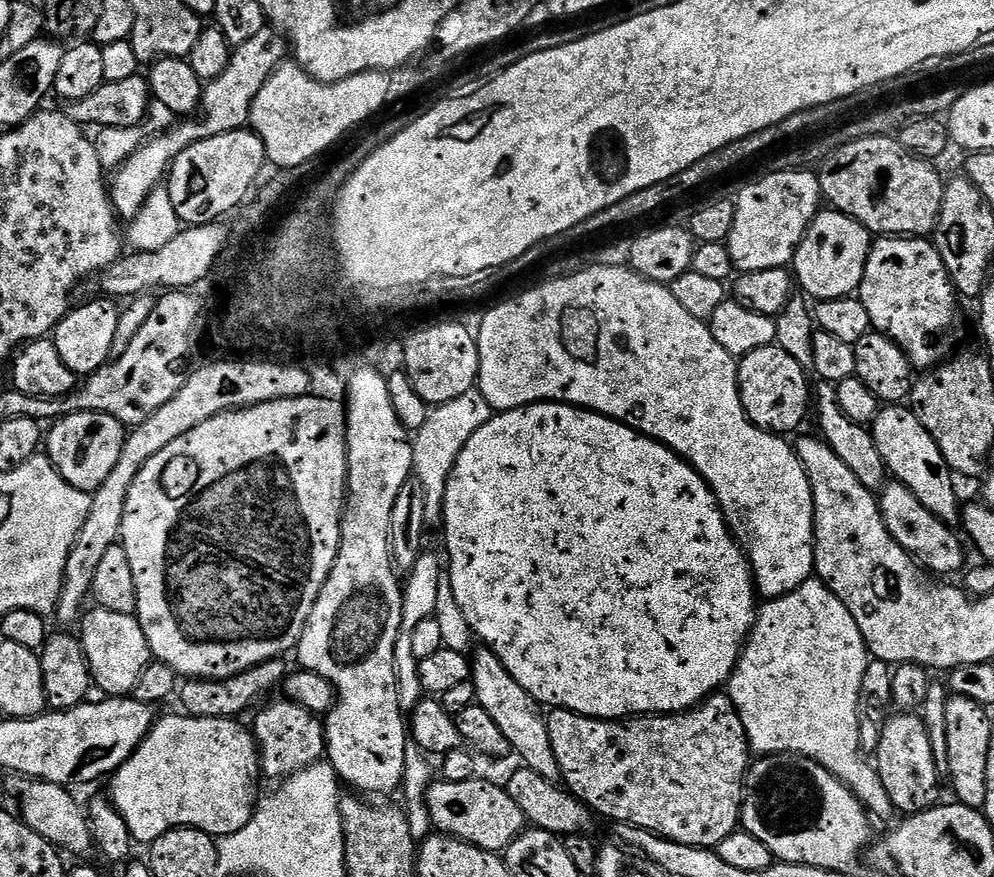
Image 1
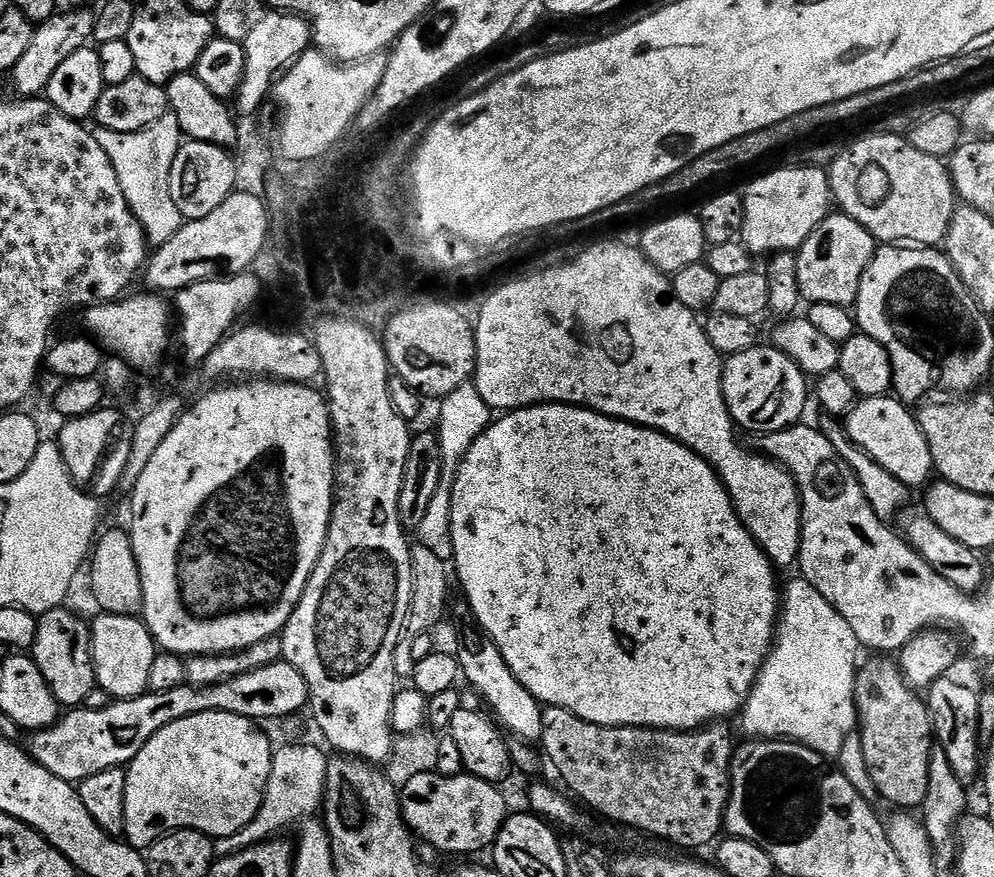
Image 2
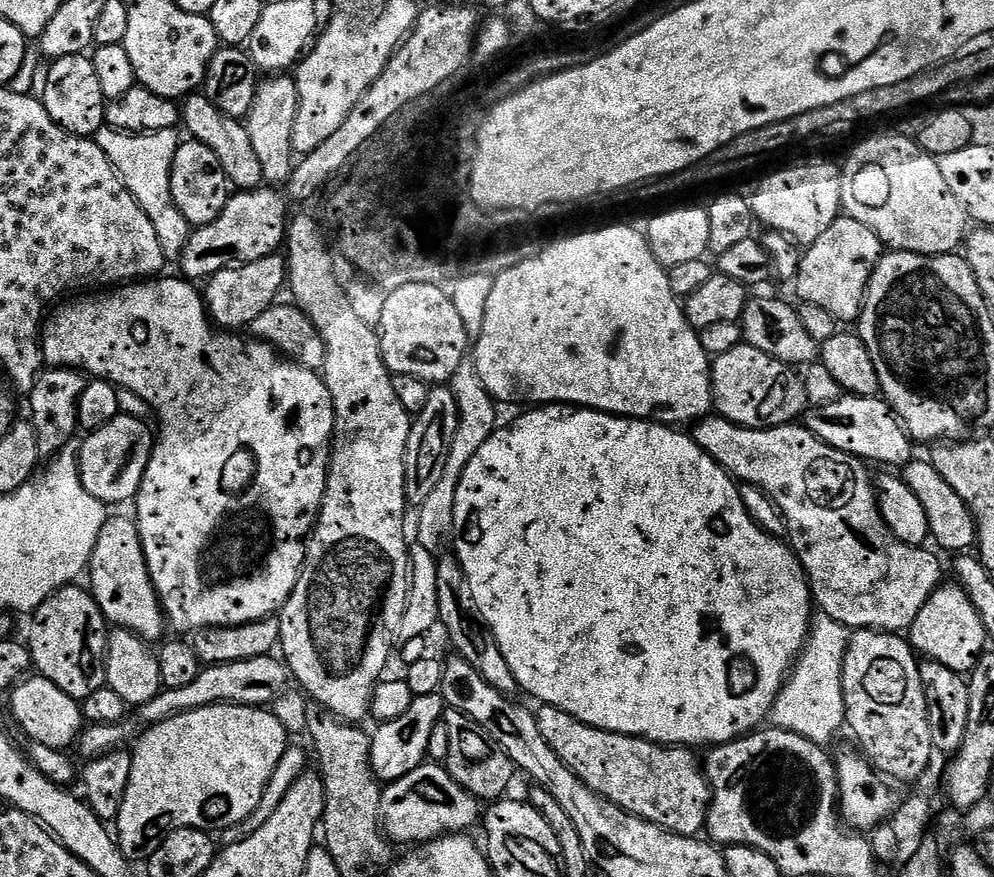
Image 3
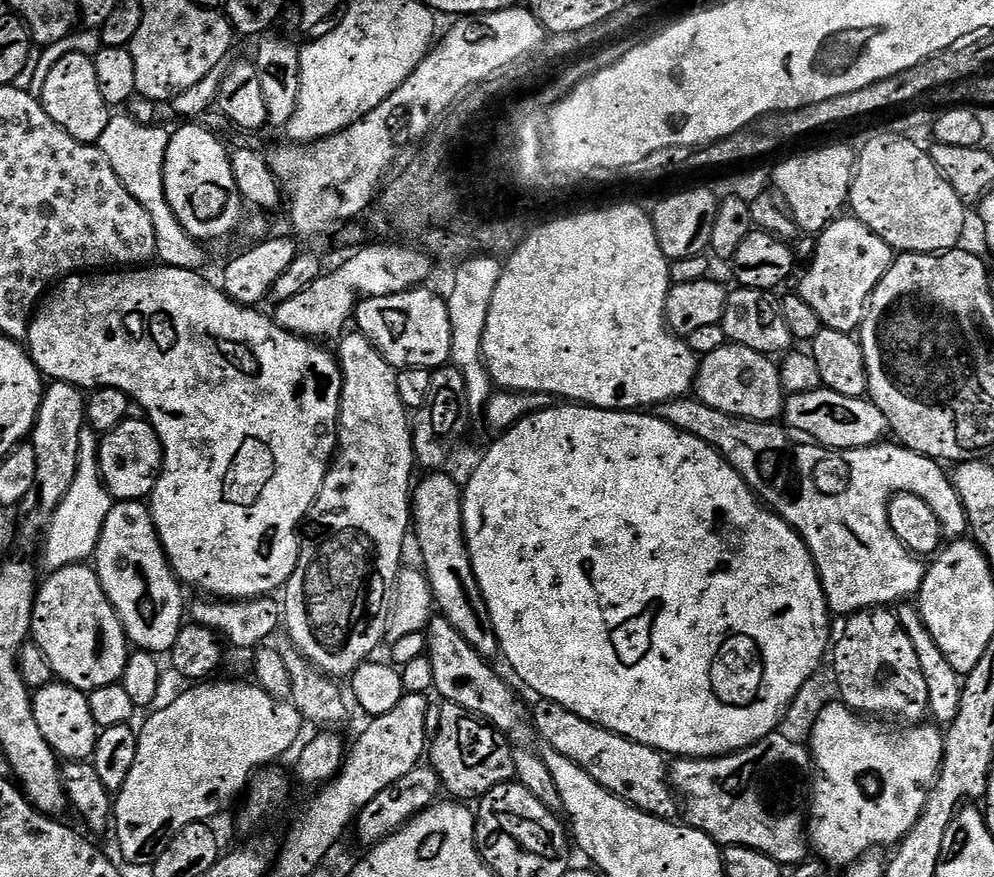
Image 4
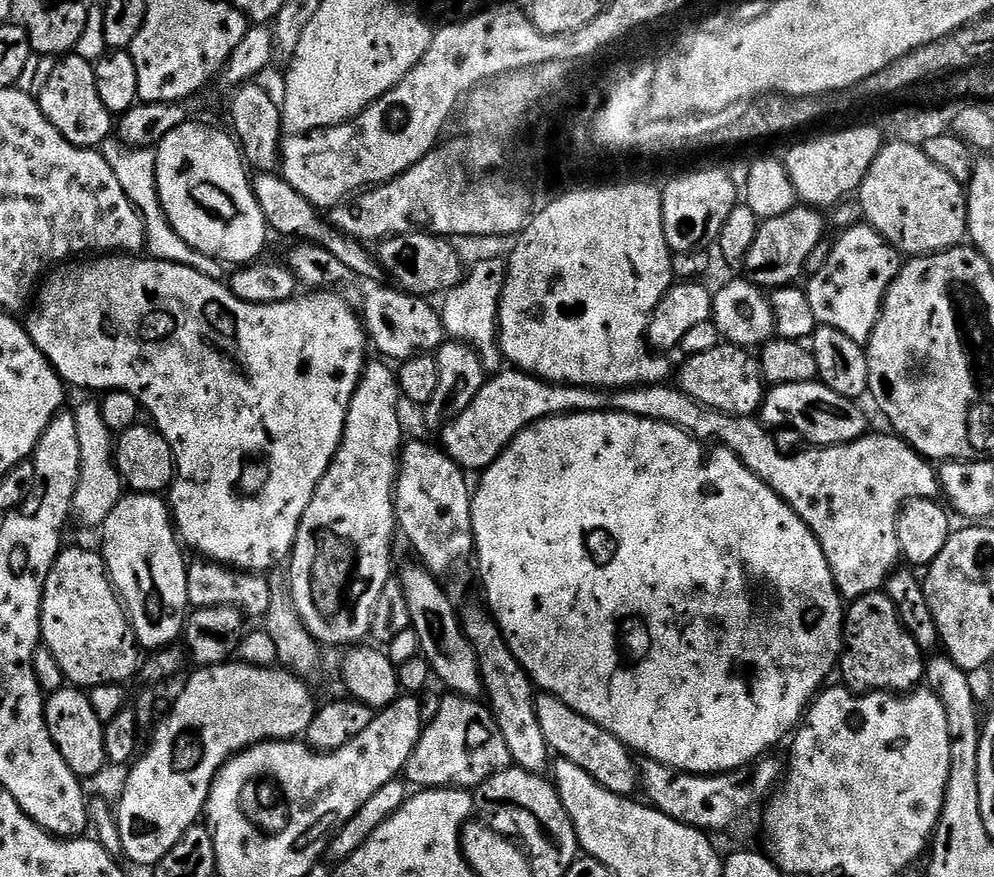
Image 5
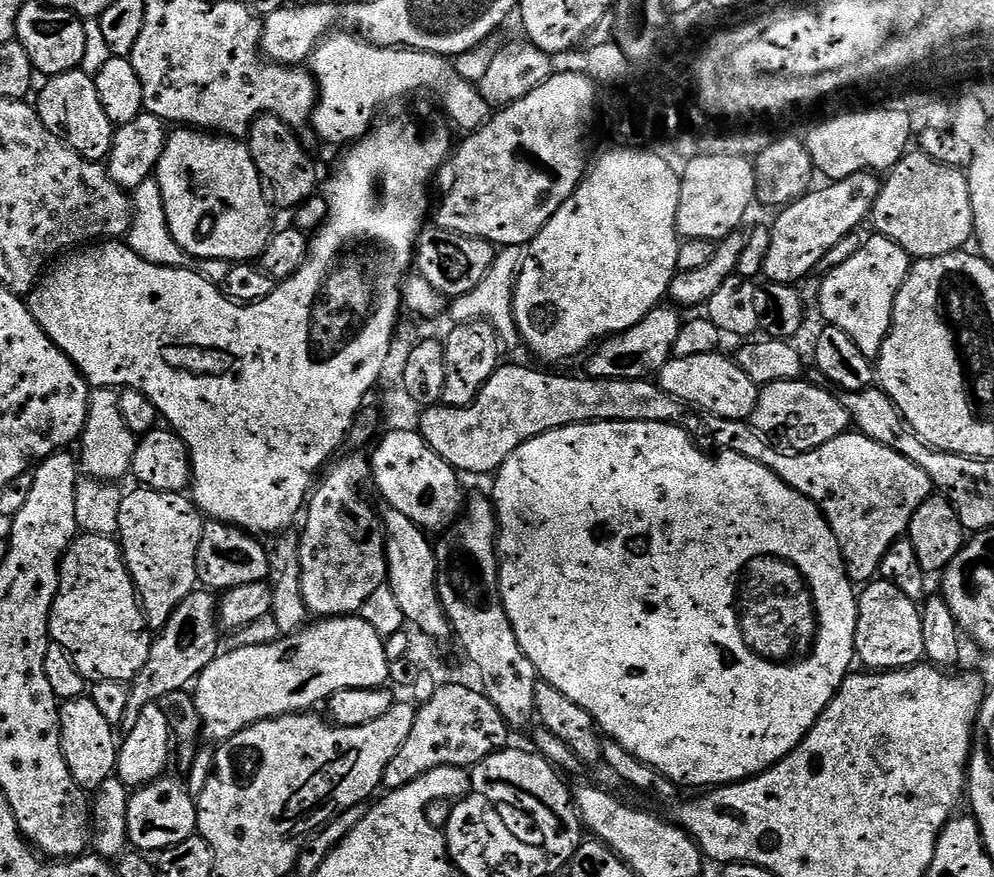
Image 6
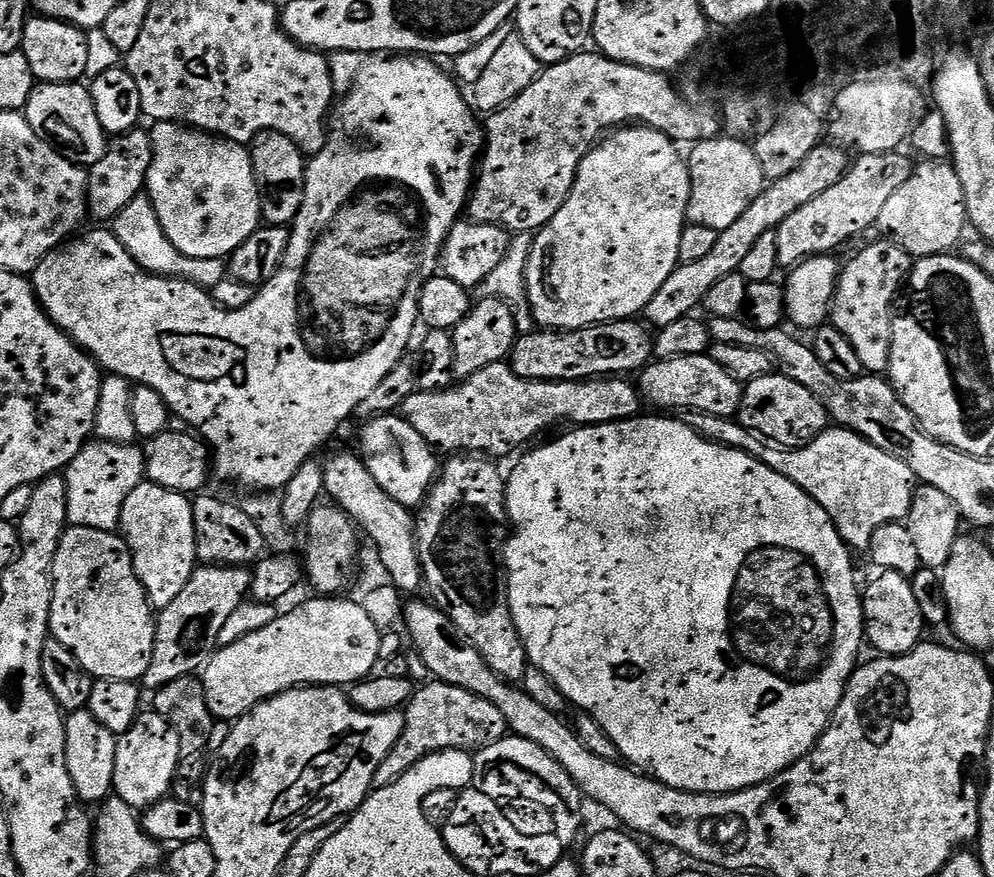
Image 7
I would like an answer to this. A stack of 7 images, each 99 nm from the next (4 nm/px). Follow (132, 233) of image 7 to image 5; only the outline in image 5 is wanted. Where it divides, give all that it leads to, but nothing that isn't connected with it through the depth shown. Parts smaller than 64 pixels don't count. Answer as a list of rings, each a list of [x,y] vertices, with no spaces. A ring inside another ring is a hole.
[[[109,138],[102,145],[102,155],[114,170],[114,174],[118,174],[118,182],[122,185],[122,190],[126,190],[126,198],[130,198],[130,202],[136,205],[140,217],[144,219],[147,255],[153,260],[165,260],[171,264],[190,266],[194,270],[206,274],[206,278],[223,281],[226,276],[224,261],[215,260],[198,250],[194,250],[194,246],[182,242],[182,238],[178,238],[174,226],[170,226],[156,185],[155,151],[152,148],[129,148],[127,144],[119,139]]]

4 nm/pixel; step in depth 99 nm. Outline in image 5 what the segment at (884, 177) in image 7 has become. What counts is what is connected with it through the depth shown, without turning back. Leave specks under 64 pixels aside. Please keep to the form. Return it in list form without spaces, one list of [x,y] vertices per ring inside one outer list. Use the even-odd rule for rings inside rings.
[[[798,206],[778,218],[763,221],[754,246],[750,246],[750,254],[744,259],[743,275],[761,290],[795,285],[824,236],[824,220],[820,216],[823,215],[811,206]]]

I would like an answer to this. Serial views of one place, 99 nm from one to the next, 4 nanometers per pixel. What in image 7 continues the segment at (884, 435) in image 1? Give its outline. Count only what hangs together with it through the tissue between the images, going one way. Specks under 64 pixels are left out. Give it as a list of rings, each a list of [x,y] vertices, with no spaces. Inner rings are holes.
[[[779,374],[754,378],[754,382],[743,385],[743,389],[738,423],[746,426],[752,432],[757,432],[763,440],[789,450],[804,448],[814,438],[822,435],[825,428],[829,427],[830,417],[827,410],[822,406],[822,402],[818,402],[818,398],[814,398],[814,394],[810,394],[810,390],[806,390],[806,386],[802,386],[790,378]]]

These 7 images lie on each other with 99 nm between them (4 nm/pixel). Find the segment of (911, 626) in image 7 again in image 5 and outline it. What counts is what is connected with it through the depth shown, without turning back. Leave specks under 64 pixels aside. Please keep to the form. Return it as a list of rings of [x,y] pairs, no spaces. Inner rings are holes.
[[[887,591],[871,592],[847,605],[844,617],[844,651],[840,654],[838,672],[839,675],[844,675],[843,683],[852,691],[861,694],[865,692],[894,692],[897,694],[910,692],[919,685],[916,683],[924,680],[925,667],[925,653],[920,651],[912,635],[902,626],[898,618],[898,610],[894,602],[890,602]]]

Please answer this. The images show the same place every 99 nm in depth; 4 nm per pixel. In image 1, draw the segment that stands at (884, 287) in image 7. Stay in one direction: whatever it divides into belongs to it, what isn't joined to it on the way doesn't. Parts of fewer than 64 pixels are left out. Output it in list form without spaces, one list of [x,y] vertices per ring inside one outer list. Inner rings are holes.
[[[817,212],[790,265],[799,291],[816,302],[853,295],[864,277],[873,243],[873,233],[844,212]]]

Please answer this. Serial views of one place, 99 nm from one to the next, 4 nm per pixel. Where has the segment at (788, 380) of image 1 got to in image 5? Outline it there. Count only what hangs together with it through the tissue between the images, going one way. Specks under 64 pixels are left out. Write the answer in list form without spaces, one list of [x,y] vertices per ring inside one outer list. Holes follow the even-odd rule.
[[[722,342],[714,350],[706,350],[706,354],[694,354],[683,362],[685,364],[680,368],[678,387],[687,396],[705,408],[724,412],[727,416],[755,417],[759,413],[764,403],[766,381],[760,373],[759,359],[751,351]]]

